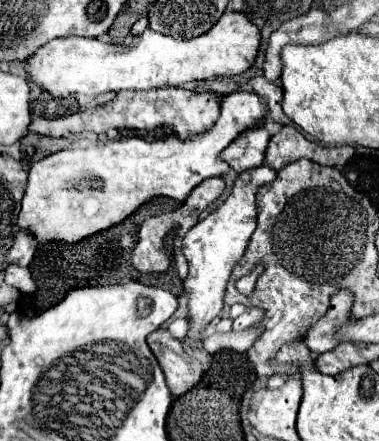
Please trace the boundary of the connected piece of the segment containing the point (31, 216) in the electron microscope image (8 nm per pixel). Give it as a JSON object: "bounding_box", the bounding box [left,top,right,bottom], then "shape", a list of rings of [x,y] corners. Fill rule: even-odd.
{"bounding_box":[18,91,268,243],"shape":[[[236,91],[224,95],[222,111],[214,127],[192,141],[180,141],[178,137],[158,141],[128,137],[84,149],[56,151],[30,167],[18,225],[34,233],[40,243],[76,243],[120,223],[152,197],[162,195],[184,201],[204,179],[230,171],[228,163],[220,159],[220,153],[244,131],[254,129],[262,119],[268,119],[268,113],[268,105],[256,93]]]}

